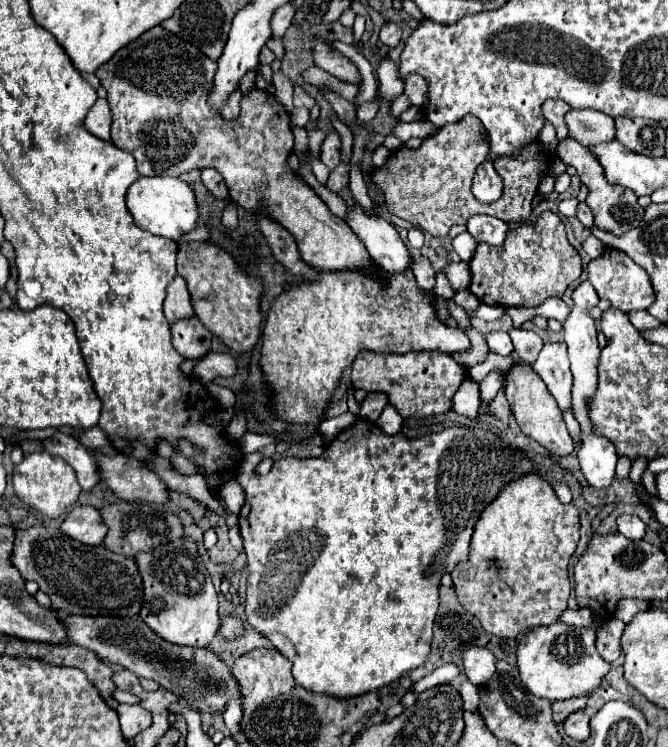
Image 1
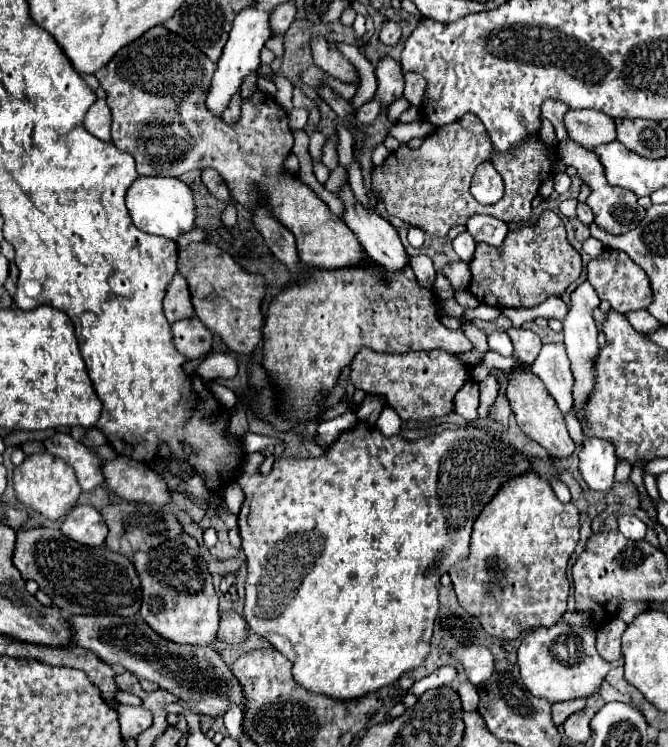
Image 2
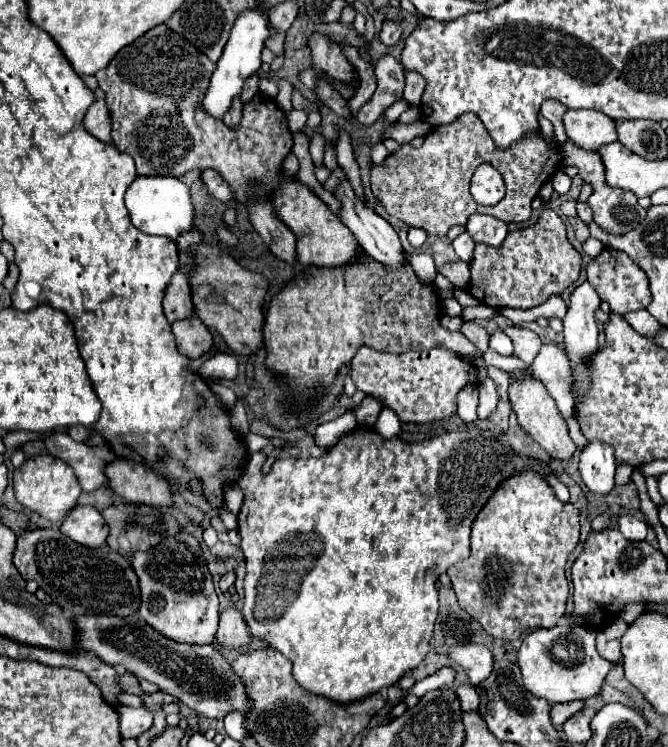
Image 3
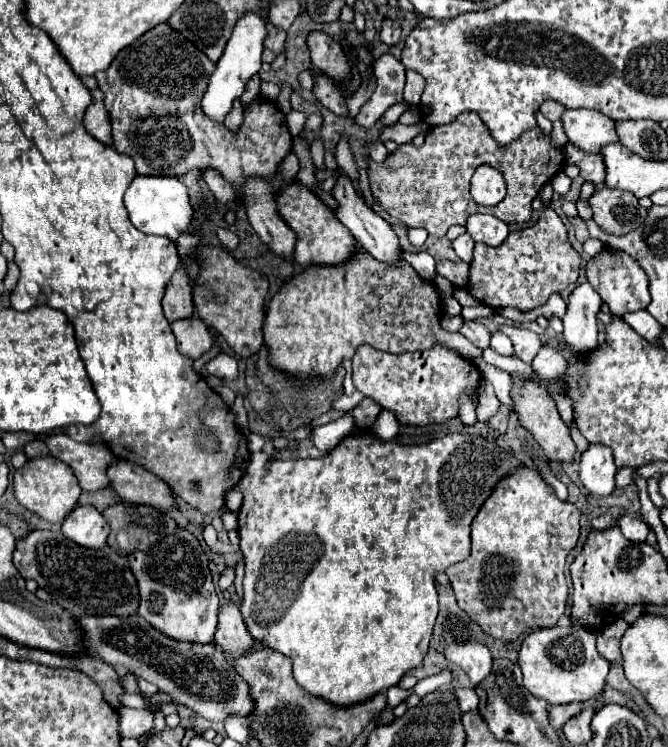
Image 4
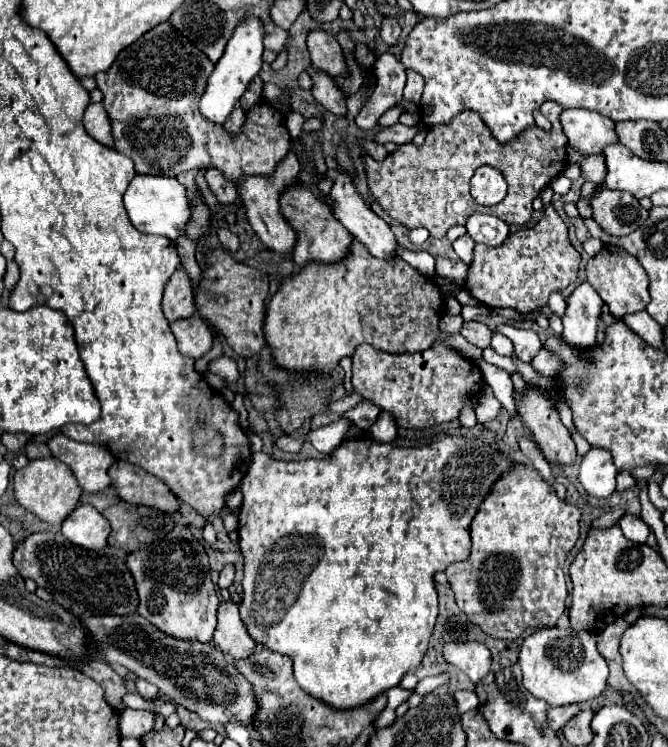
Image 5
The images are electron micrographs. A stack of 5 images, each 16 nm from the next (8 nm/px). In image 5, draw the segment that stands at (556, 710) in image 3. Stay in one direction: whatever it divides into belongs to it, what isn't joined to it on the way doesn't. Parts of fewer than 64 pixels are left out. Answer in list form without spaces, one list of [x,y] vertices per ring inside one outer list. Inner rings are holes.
[[[568,704],[568,706],[564,706],[564,708],[550,708],[550,710],[548,710],[548,724],[550,724],[550,728],[552,728],[552,730],[564,728],[564,724],[566,724],[572,716],[576,716],[580,710],[582,710],[582,704]]]

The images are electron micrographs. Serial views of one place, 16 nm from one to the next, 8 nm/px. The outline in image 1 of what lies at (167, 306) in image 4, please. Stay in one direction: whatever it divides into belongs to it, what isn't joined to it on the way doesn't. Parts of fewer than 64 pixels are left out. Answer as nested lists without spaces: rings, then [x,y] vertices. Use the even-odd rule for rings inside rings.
[[[176,276],[174,282],[168,286],[168,296],[164,300],[164,314],[170,324],[174,324],[176,320],[194,316],[190,294],[186,290],[186,280],[182,276]]]

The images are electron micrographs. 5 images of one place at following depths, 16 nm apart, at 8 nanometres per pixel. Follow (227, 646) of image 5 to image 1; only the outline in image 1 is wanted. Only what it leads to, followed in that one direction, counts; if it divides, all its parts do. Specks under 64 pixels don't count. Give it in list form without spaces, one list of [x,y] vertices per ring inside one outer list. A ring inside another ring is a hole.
[[[232,616],[224,618],[224,622],[222,622],[222,636],[236,638],[240,634],[242,634],[242,622],[238,618],[232,618]]]

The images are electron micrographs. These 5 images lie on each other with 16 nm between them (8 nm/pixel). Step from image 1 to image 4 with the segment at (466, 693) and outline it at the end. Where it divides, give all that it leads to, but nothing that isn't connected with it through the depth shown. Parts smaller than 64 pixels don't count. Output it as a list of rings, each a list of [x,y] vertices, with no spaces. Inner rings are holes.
[[[458,688],[458,690],[455,691],[455,696],[462,713],[478,709],[479,697],[474,688]]]

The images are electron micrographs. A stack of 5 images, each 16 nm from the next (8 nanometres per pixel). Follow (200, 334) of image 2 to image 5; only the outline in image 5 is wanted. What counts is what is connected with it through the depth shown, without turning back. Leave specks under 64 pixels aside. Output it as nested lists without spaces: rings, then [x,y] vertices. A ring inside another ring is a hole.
[[[194,314],[192,318],[186,318],[186,320],[176,320],[170,326],[172,326],[172,334],[176,336],[180,354],[196,360],[212,348],[214,336],[212,336],[208,324],[198,314]]]

